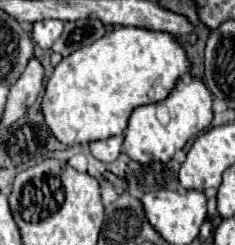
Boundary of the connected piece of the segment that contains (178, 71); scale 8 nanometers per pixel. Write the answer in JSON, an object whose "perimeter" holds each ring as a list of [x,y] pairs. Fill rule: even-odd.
{"perimeter":[[[119,27],[93,45],[61,59],[45,85],[41,111],[47,127],[63,145],[109,139],[127,129],[127,119],[135,107],[163,101],[177,79],[187,75],[185,49],[173,35],[141,27]]]}

